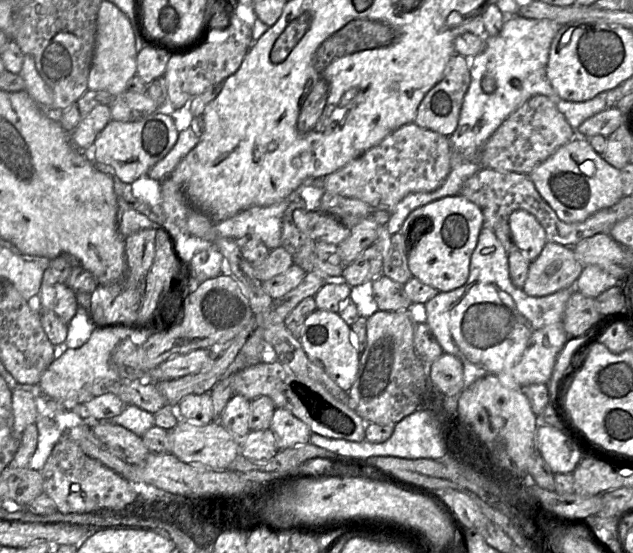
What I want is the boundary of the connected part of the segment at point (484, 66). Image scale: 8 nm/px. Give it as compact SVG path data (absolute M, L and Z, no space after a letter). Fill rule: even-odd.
M507 16L498 35L484 36L484 51L469 60L471 81L464 95L457 125L462 147L466 148L462 152L465 160L477 162L482 145L486 144L500 124L535 95L544 95L551 99L574 130L588 118L606 109L606 92L588 101L570 102L561 99L550 84L546 75L549 49L562 26L564 25L550 19ZM486 75L495 82L492 93L486 93L481 86Z

